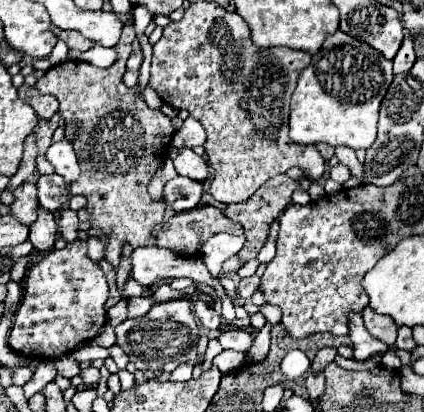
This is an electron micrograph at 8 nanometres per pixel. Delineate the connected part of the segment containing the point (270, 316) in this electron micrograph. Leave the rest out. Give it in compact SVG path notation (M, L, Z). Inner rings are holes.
M263 304L261 308L259 308L259 312L267 318L267 322L271 322L271 324L277 324L279 320L281 320L281 312L279 312L279 308L277 306L271 306L271 304Z

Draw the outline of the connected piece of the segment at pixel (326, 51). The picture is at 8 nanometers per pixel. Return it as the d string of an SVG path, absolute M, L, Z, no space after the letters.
M337 30L329 36L321 50L311 58L311 64L301 72L297 88L291 96L291 116L289 116L289 136L297 144L319 144L325 142L329 146L349 146L353 150L369 148L377 136L377 120L379 120L379 104L393 80L391 62L385 60L375 48L357 38Z

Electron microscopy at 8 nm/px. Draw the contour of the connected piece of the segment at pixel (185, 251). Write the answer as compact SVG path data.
M201 204L193 210L175 214L173 218L169 218L167 222L159 224L157 228L153 228L153 238L157 240L157 246L171 250L177 256L183 258L195 258L201 252L201 246L215 234L219 232L229 232L229 234L243 234L241 224L237 224L235 220L229 220L223 212L223 208L219 206L209 206L209 204Z

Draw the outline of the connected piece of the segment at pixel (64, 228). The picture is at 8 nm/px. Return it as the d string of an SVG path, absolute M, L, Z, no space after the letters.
M61 210L59 212L59 218L57 218L57 226L59 226L59 236L67 242L75 240L77 238L77 212L73 210Z

